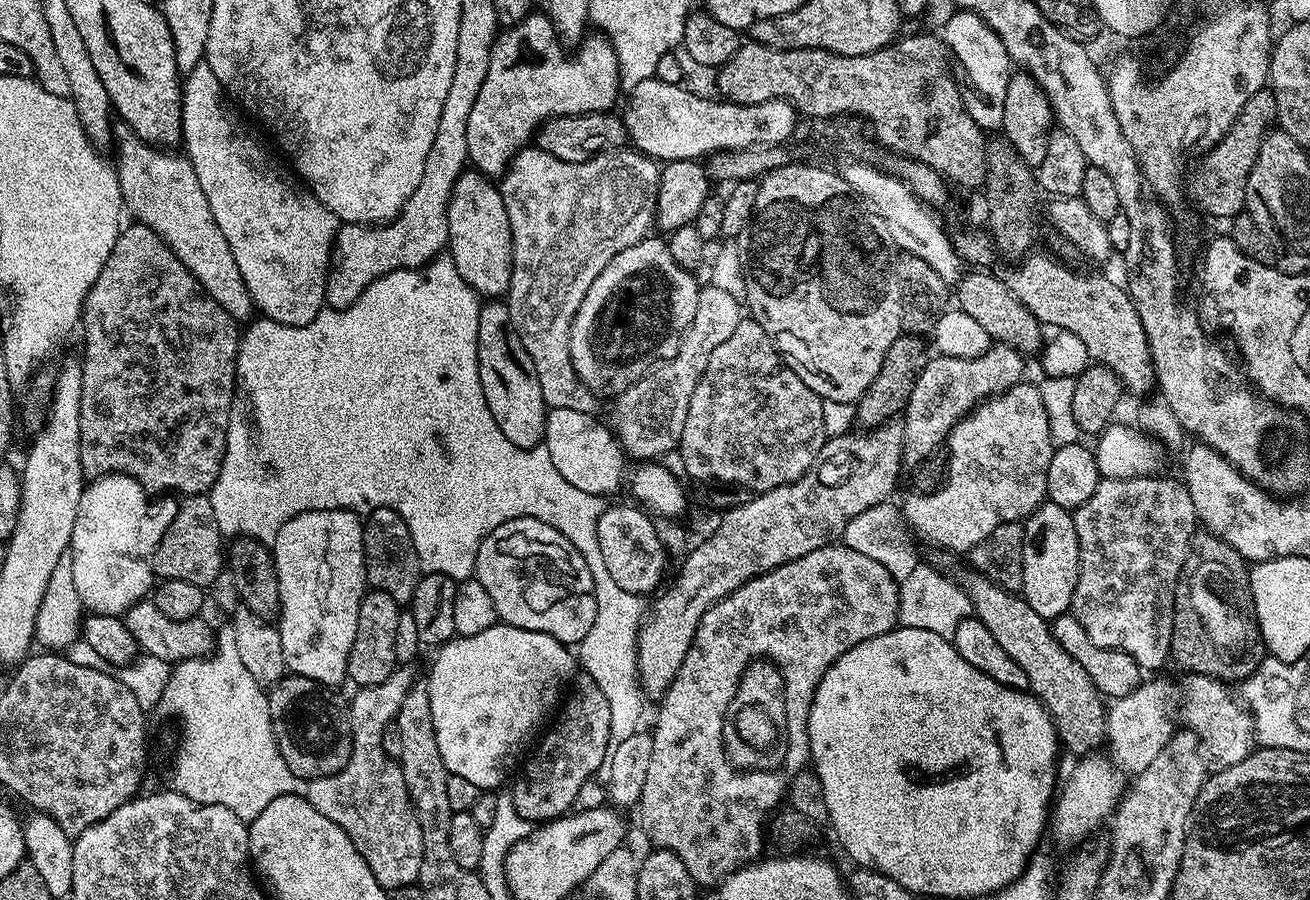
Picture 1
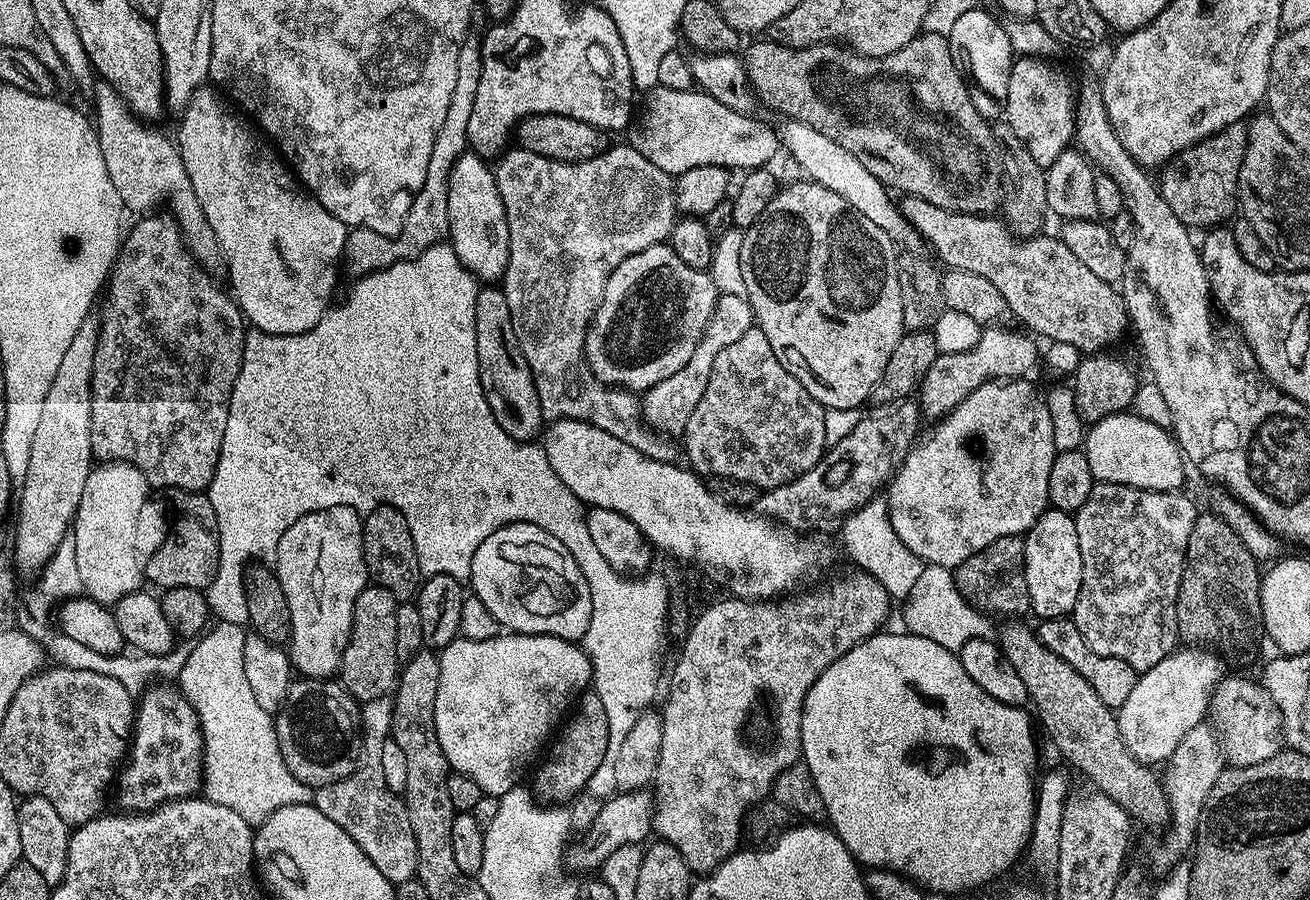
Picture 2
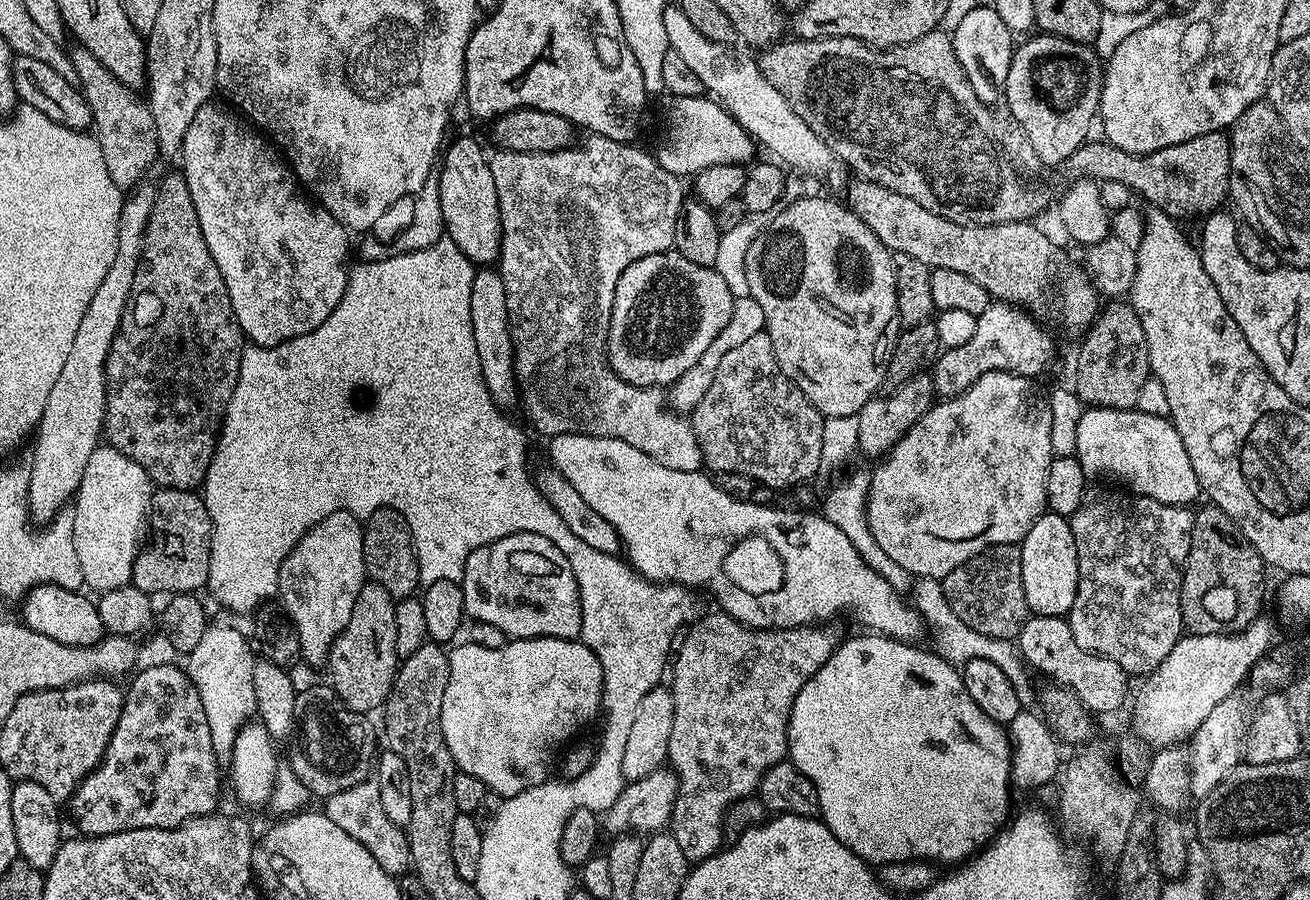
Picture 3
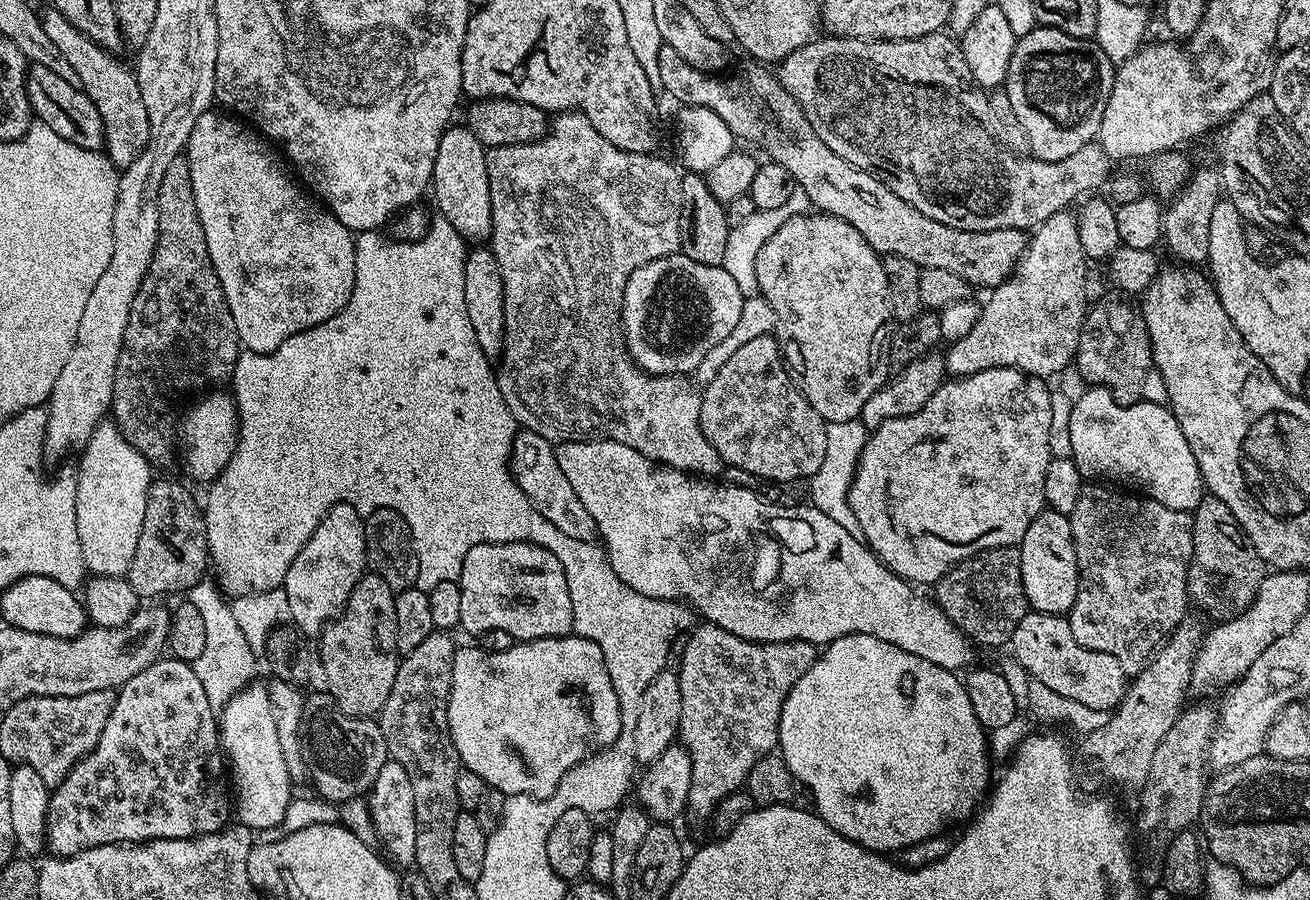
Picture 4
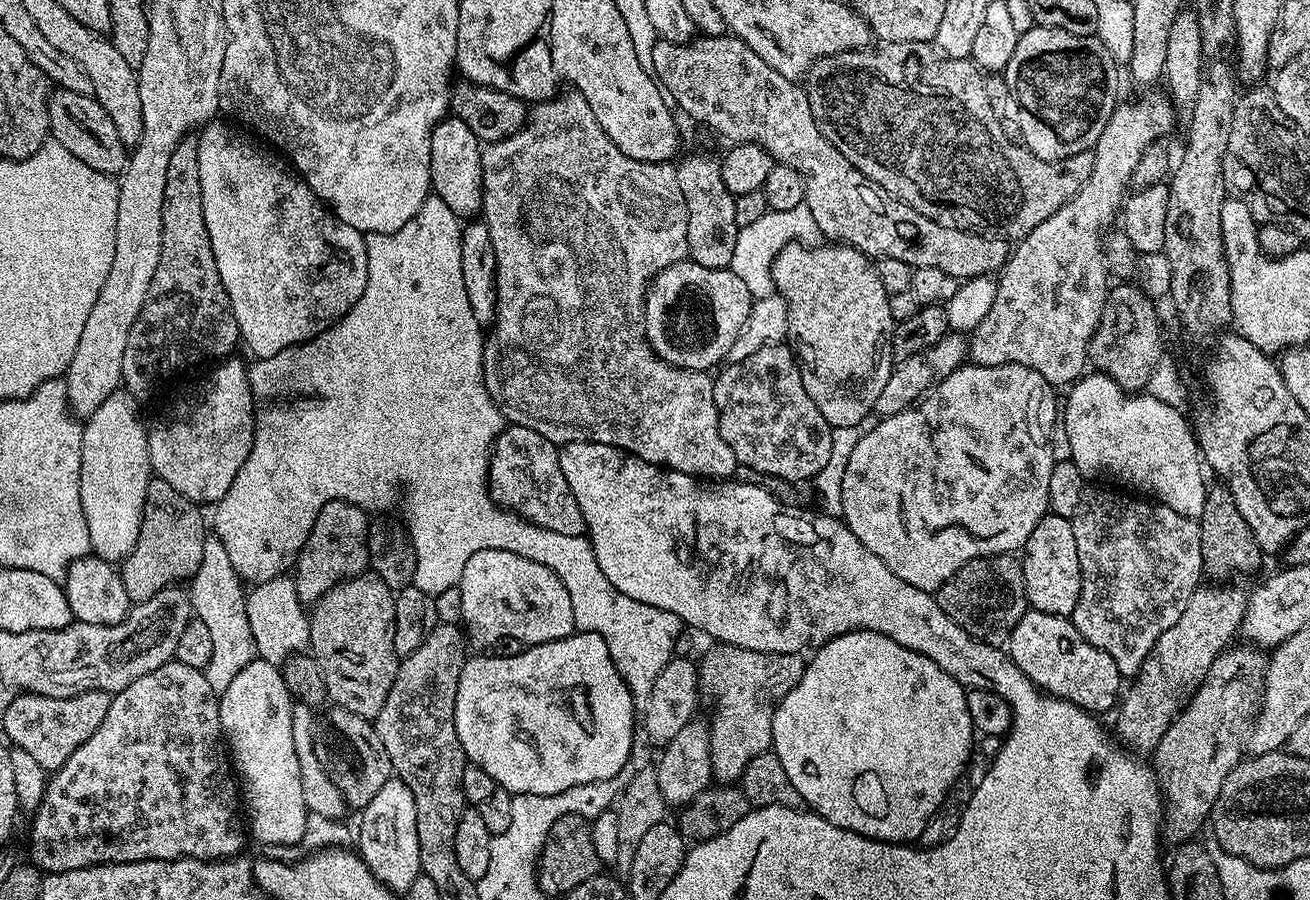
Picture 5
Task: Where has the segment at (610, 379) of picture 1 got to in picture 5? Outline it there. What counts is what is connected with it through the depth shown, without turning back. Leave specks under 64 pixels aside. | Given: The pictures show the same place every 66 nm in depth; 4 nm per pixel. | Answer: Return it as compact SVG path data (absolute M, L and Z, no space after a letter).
M685 258L674 266L666 266L666 270L652 279L648 291L644 293L644 338L654 354L668 364L695 372L708 372L721 363L720 359L728 356L730 346L738 338L742 326L746 326L746 318L750 318L752 302L750 290L746 290L742 278L738 278L731 267L707 268Z

